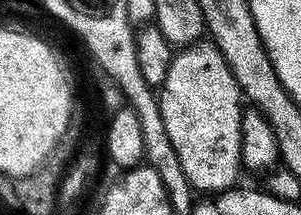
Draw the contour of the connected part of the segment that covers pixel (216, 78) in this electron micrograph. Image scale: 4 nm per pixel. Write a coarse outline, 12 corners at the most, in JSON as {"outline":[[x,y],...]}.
{"outline":[[211,42],[181,47],[160,113],[200,194],[242,173],[242,93]]}

